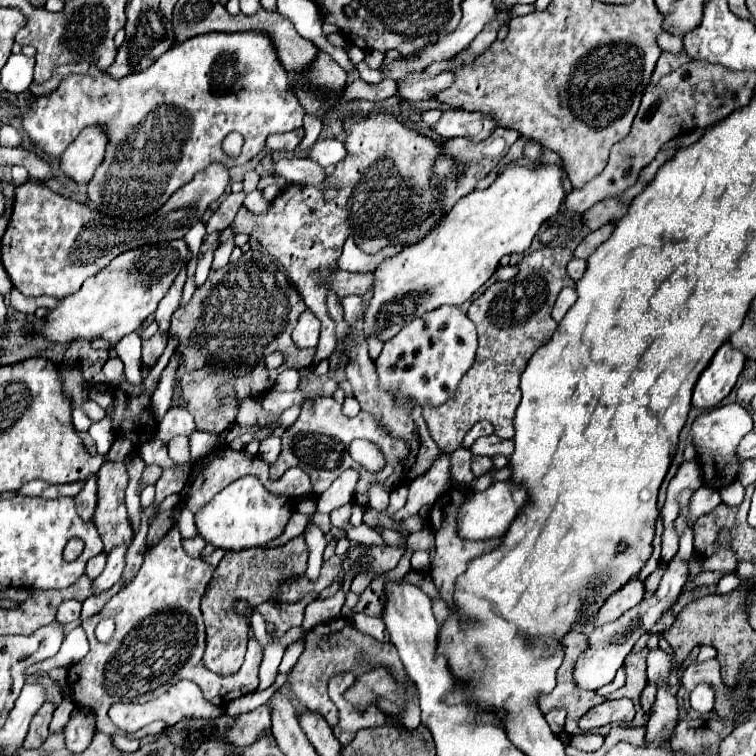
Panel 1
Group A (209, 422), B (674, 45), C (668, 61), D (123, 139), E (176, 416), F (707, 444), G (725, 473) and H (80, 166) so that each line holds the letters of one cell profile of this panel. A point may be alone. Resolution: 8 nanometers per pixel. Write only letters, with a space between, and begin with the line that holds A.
A
B
C
D
E
F G
H

